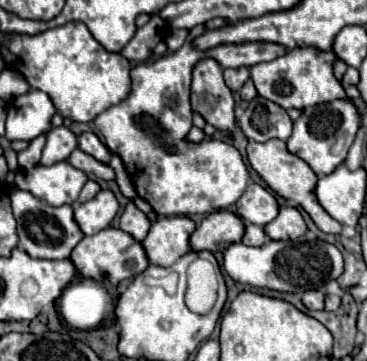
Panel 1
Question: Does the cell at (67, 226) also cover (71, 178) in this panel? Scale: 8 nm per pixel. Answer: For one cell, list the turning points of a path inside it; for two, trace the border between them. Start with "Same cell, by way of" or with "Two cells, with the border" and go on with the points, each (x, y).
Two cells, with the border (16, 186), (19, 189), (32, 193), (43, 201), (47, 201), (49, 205), (54, 205), (55, 207), (64, 204), (73, 205)

